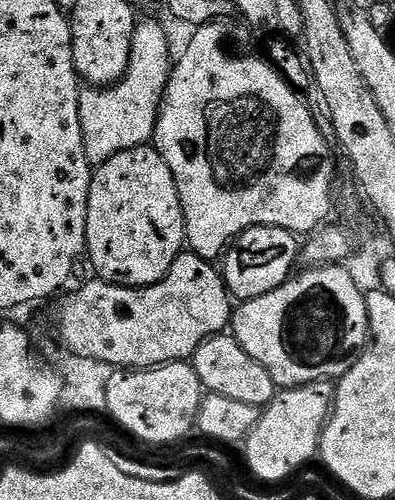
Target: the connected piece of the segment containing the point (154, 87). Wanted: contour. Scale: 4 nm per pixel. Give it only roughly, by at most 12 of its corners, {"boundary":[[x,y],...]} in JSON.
{"boundary":[[141,20],[117,85],[80,94],[82,143],[102,164],[147,145],[174,52]]}

